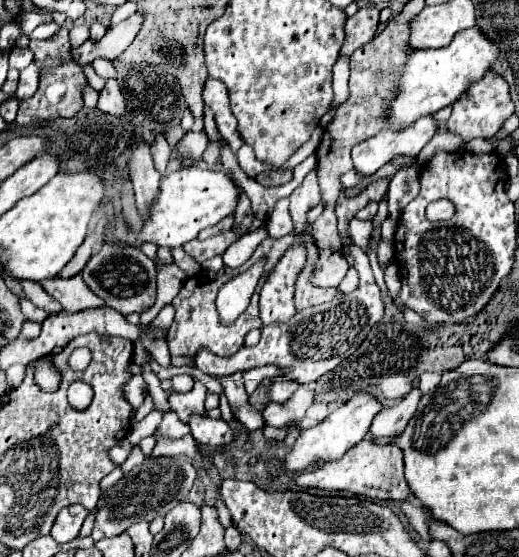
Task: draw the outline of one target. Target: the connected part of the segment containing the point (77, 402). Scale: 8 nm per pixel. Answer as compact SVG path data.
M73 382L71 386L69 386L69 396L67 396L67 400L69 400L69 404L73 406L73 408L77 408L77 410L83 410L83 408L87 408L89 404L91 404L91 396L93 392L91 392L91 388L89 388L89 384L85 384L85 382Z

